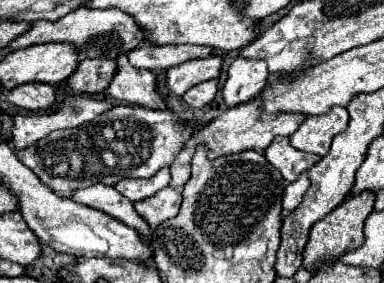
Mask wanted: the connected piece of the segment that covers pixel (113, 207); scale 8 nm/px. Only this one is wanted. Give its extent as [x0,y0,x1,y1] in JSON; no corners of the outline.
[72,183,152,237]

